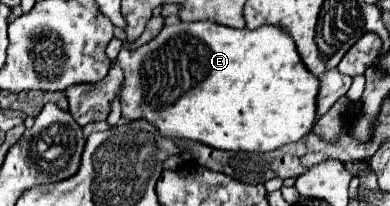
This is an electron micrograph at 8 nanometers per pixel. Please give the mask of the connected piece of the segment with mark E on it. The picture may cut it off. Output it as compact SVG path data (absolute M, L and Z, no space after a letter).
M196 21L196 23L178 23L178 25L170 25L164 27L150 43L142 45L140 49L122 49L118 53L118 57L114 59L114 63L120 63L126 83L128 85L138 85L140 87L124 87L122 91L122 117L126 121L132 119L146 119L150 123L154 123L160 131L160 135L164 137L184 137L184 139L192 139L192 141L200 141L208 147L214 149L222 149L222 151L246 151L246 153L266 153L266 151L274 151L278 147L284 147L288 143L300 141L304 135L308 135L316 123L316 111L318 111L318 89L320 89L320 81L318 77L314 77L308 67L304 67L296 45L292 43L290 35L280 29L280 27L272 27L272 25L264 25L258 29L232 29L226 25L218 25L218 23L210 23L210 21Z

